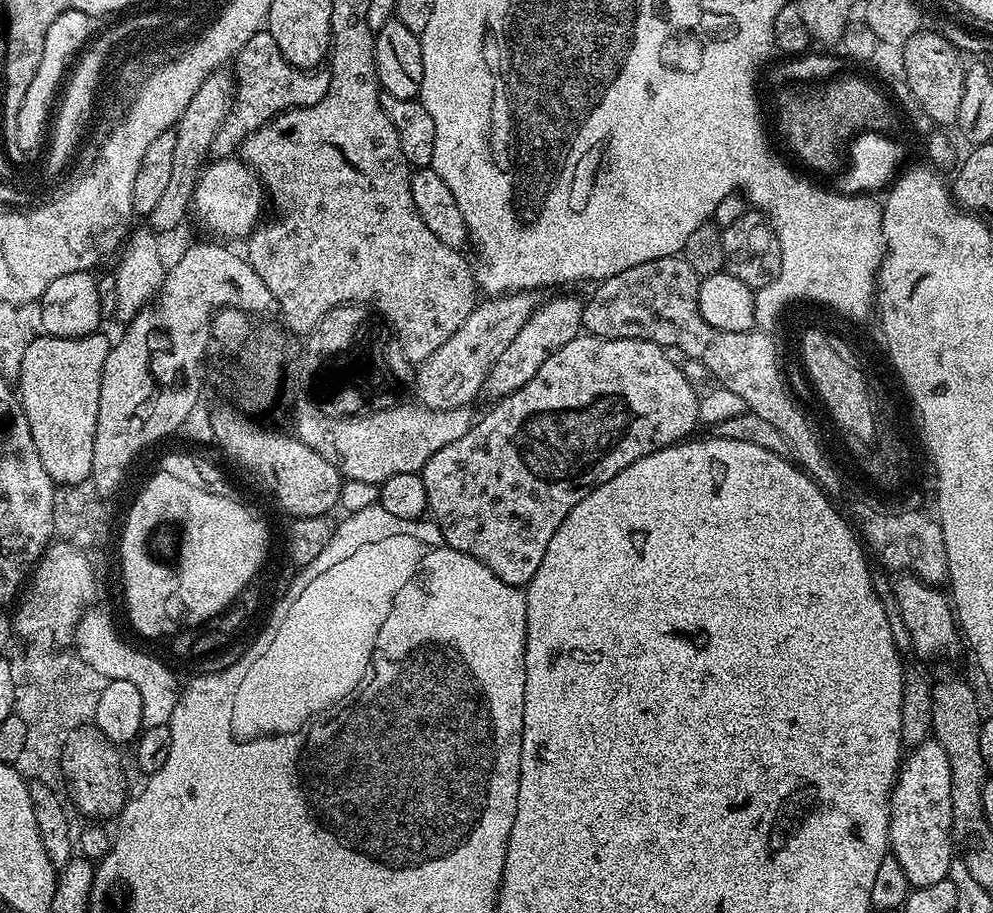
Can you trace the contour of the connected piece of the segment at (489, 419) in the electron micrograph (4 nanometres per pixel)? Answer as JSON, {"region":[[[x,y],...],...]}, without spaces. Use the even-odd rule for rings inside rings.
{"region":[[[581,334],[574,337],[566,346],[562,346],[542,366],[538,366],[538,374],[526,382],[514,394],[501,396],[495,402],[496,405],[485,414],[484,417],[477,419],[472,425],[472,429],[458,442],[450,442],[450,446],[442,446],[438,454],[434,454],[427,460],[422,469],[424,485],[426,486],[426,498],[428,499],[428,512],[431,519],[440,527],[440,532],[444,536],[444,543],[449,544],[454,550],[462,554],[472,556],[482,566],[486,566],[502,582],[526,586],[534,578],[538,566],[542,566],[542,554],[546,554],[546,546],[550,546],[550,538],[554,538],[554,530],[562,526],[566,514],[586,498],[602,482],[610,482],[614,474],[626,470],[635,460],[646,458],[663,448],[669,448],[672,444],[681,443],[693,435],[696,424],[701,423],[700,418],[700,399],[692,389],[690,381],[684,377],[684,372],[671,360],[669,353],[663,348],[659,348],[654,342],[645,340],[631,340],[622,338],[621,340],[607,340],[601,336],[589,336]]]}

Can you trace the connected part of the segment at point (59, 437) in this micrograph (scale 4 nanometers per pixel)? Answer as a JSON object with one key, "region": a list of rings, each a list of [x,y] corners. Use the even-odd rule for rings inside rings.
{"region":[[[40,334],[28,343],[26,358],[22,358],[18,399],[24,407],[30,434],[38,450],[38,458],[42,458],[42,466],[46,466],[46,474],[50,474],[52,483],[57,486],[80,486],[83,485],[83,480],[85,483],[92,475],[100,379],[102,378],[102,366],[106,362],[106,354],[110,347],[110,340],[100,335],[58,338]]]}

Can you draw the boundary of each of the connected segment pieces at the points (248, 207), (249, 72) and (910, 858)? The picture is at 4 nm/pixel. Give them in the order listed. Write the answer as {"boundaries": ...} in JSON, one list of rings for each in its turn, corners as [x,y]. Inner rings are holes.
{"boundaries":[[[[213,159],[201,171],[196,188],[192,191],[190,208],[194,214],[196,211],[197,218],[210,231],[217,232],[220,236],[236,235],[247,238],[261,223],[260,207],[263,206],[264,200],[266,204],[266,192],[243,159],[235,159],[216,161]]],[[[267,30],[256,32],[254,38],[246,42],[244,49],[235,55],[235,64],[234,76],[238,83],[234,88],[230,115],[218,136],[221,145],[223,143],[235,145],[243,141],[249,132],[258,131],[263,124],[270,123],[275,116],[279,116],[281,112],[287,112],[291,107],[309,108],[314,106],[314,102],[322,102],[332,81],[331,71],[304,71],[287,64],[274,38]]],[[[935,738],[923,740],[915,745],[912,752],[903,757],[900,770],[896,774],[896,783],[892,786],[892,795],[888,797],[888,843],[890,855],[898,858],[902,871],[906,873],[912,888],[934,886],[934,882],[948,879],[948,871],[954,857],[952,842],[952,807],[950,806],[950,762],[946,750]]]]}

